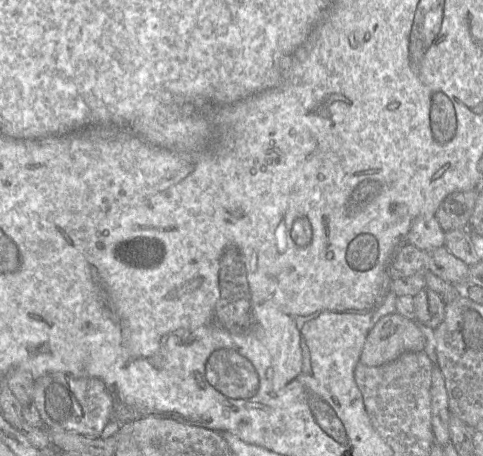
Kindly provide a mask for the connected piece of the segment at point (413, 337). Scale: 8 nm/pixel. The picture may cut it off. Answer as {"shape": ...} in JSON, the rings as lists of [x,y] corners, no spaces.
{"shape":[[[397,312],[383,316],[369,331],[359,362],[381,366],[405,352],[424,351],[426,339],[415,320]]]}

